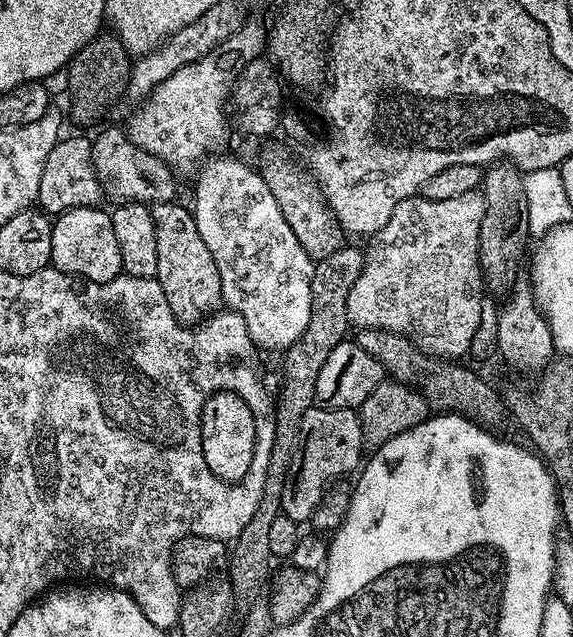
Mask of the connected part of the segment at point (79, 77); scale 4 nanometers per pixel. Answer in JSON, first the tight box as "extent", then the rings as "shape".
{"extent":[67,34,133,124],"shape":[[[97,34],[92,41],[73,56],[67,65],[68,92],[72,95],[72,116],[80,124],[92,124],[107,114],[120,100],[120,95],[130,88],[133,57],[120,37],[115,34]]]}

